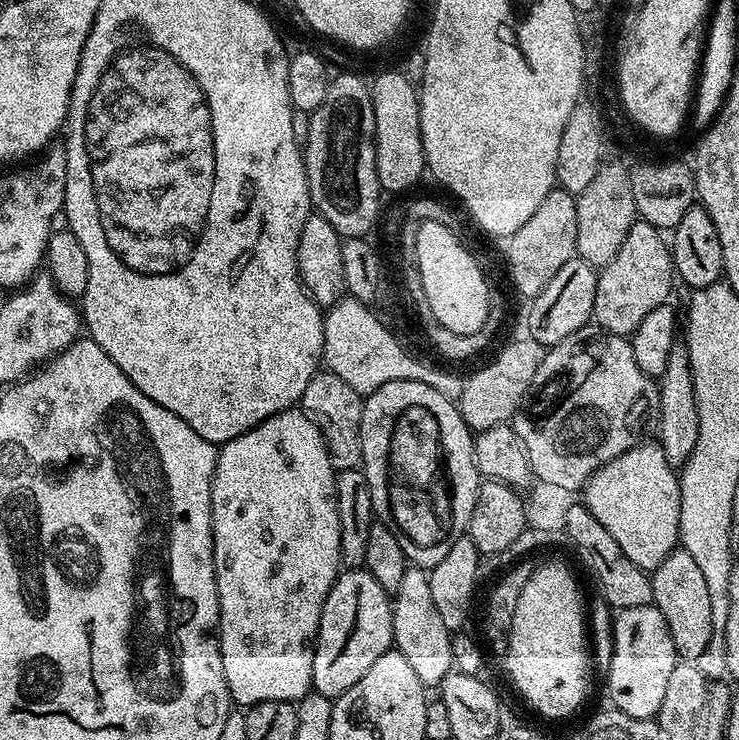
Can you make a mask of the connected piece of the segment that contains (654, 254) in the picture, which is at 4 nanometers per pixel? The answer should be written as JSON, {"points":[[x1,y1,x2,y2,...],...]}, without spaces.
{"points":[[637,218,618,254,599,269,592,311,595,323,615,336,631,337,638,326,642,326,642,318,646,318,650,310,669,303,672,280,672,253,665,233,650,222]]}

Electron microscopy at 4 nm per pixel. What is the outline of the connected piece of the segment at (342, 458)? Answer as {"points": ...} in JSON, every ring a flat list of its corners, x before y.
{"points":[[318,370,310,378,310,386,302,394,299,407,318,426,324,439,326,450,330,454,332,467,337,470,360,468,362,464,362,410,364,400,347,382,342,382,338,374,327,370]]}

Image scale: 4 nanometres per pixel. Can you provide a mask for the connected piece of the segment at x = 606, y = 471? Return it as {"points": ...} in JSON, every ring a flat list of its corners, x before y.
{"points":[[641,442,635,448,626,450,626,454,606,462,584,485,582,489,582,503,584,507,590,510,590,514,594,514,594,518,598,518,598,522,602,522,602,527,613,536,614,542,618,542,618,546,622,546,622,554,626,554,626,558,630,558,630,562,634,562,634,566,645,570,655,570,672,553,673,548,677,547,680,539,680,481,677,469,668,465,666,454,660,449,659,443,652,442,652,444,647,444,647,442]]}

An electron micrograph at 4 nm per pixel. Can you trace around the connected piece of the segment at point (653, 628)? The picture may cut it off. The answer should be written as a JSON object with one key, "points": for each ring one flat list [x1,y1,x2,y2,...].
{"points":[[652,604,622,608,615,613,612,621,612,664,606,669,608,692,612,695,615,711,630,714,630,718,651,720,656,717,662,706,662,697,666,694,666,685,674,666,678,662,674,650,674,638,666,626,666,618]]}

